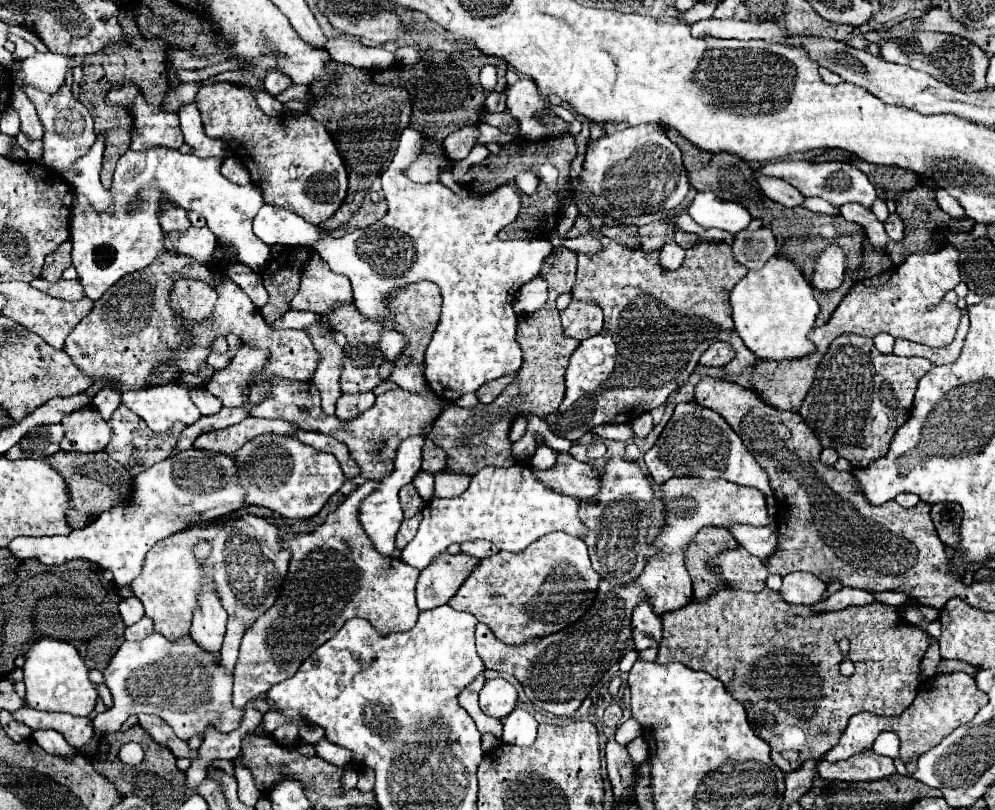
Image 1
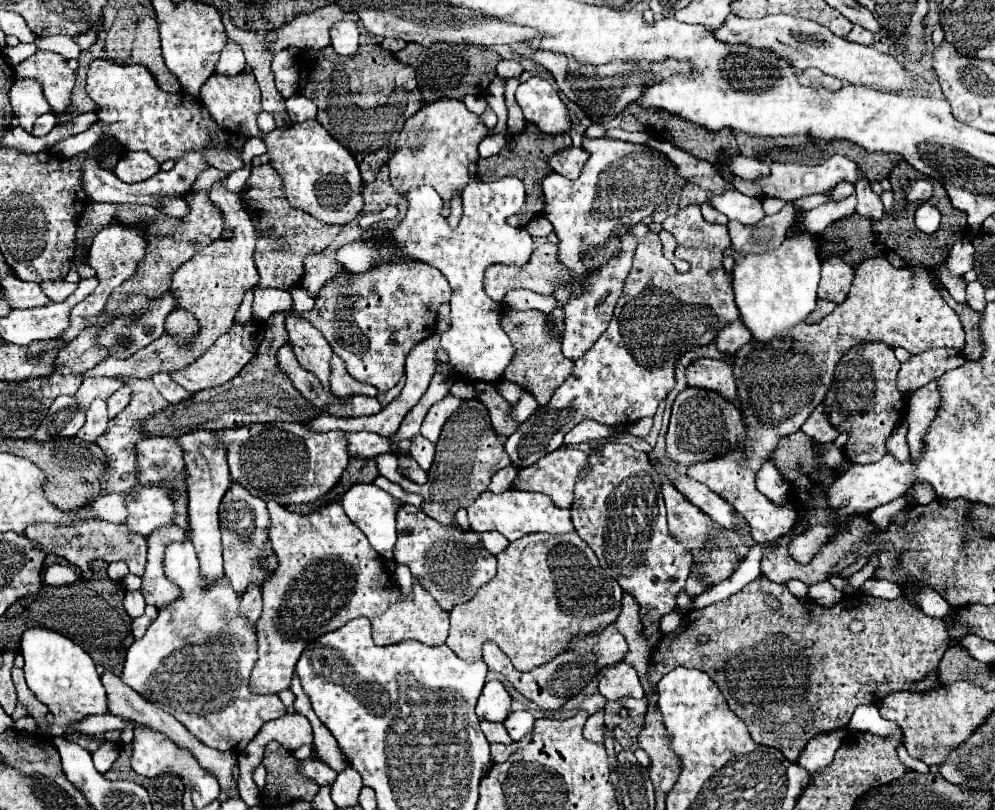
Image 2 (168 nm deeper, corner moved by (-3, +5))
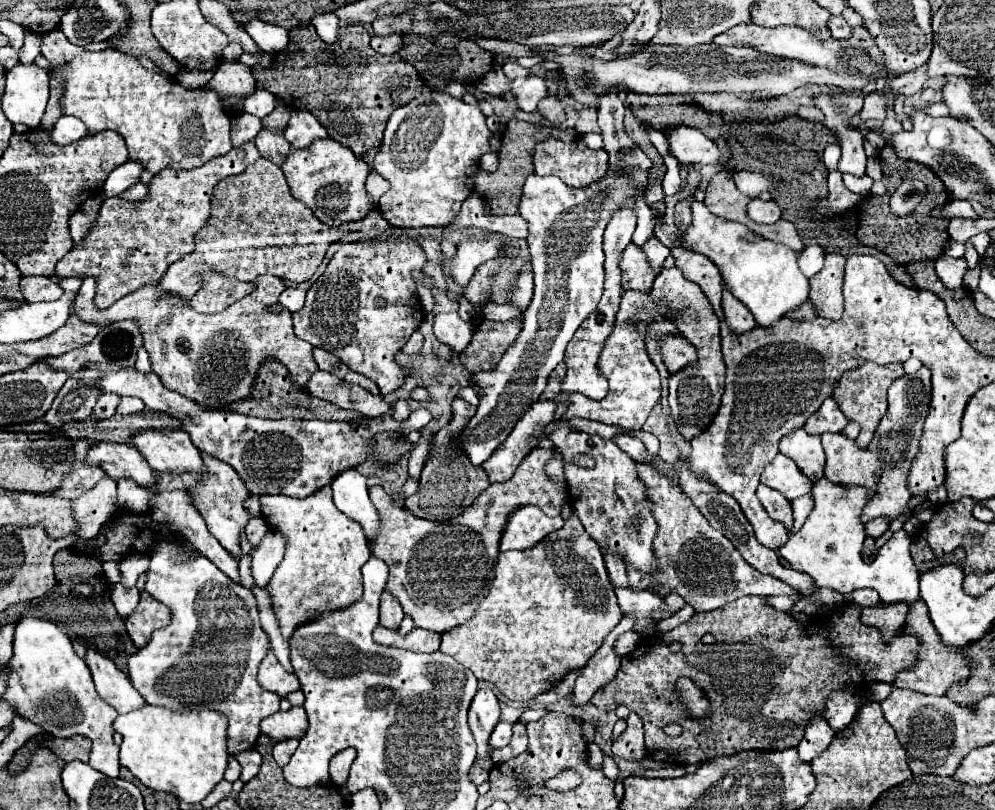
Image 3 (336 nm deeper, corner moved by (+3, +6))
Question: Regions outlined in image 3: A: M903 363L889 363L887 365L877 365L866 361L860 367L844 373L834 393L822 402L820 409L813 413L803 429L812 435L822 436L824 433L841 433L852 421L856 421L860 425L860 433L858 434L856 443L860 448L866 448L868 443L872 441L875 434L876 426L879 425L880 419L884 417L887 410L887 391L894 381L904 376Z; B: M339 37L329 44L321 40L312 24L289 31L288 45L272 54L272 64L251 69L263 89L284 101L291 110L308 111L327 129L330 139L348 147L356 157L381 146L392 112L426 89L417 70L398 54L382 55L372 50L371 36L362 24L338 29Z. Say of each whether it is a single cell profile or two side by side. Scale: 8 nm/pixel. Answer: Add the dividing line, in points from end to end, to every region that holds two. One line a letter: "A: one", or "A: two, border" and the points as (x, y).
A: two, border (832, 396), (839, 409), (851, 421)
B: one

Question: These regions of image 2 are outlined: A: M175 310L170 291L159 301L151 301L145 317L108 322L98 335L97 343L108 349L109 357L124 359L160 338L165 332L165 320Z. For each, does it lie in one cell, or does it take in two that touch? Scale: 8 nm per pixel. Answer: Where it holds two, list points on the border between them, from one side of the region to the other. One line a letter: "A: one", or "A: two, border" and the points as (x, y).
A: one

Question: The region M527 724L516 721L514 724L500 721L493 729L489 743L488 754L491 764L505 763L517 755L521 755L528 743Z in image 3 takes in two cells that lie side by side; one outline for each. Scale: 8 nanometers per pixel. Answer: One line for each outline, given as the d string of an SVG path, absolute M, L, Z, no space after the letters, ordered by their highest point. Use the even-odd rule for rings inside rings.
M500 721L495 729L493 729L489 743L488 743L488 757L492 756L495 749L506 747L511 742L512 725L506 721Z
M516 721L516 723L512 724L511 742L508 746L495 749L492 752L492 756L490 757L491 764L505 763L505 761L521 755L526 750L528 741L527 724L525 725L522 721Z

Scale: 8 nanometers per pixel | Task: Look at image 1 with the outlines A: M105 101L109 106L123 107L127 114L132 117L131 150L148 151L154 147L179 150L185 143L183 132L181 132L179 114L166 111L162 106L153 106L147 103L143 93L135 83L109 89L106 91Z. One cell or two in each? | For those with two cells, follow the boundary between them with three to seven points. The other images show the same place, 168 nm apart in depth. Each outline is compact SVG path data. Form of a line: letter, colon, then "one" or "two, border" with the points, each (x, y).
A: one

